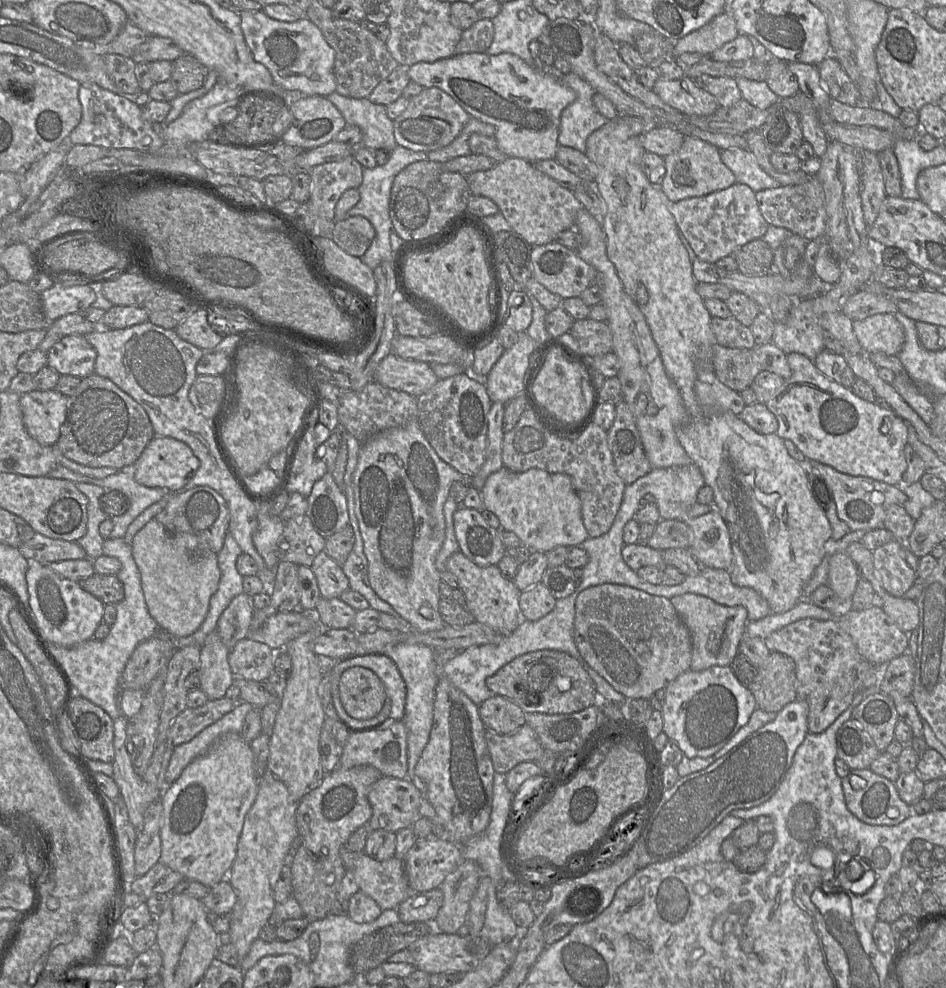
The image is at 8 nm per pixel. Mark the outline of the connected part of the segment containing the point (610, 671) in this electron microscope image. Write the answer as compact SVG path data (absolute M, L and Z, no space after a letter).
M604 583L588 587L579 593L575 601L574 640L581 656L589 666L603 677L616 691L630 699L641 698L649 700L656 691L665 689L670 682L682 673L688 671L691 665L691 634L670 600L662 596L650 595L642 590L626 585Z

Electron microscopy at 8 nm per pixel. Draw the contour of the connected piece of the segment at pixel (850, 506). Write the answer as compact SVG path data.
M806 461L808 470L817 472L829 487L836 504L838 517L846 522L850 530L872 530L883 527L887 507L896 504L903 506L908 497L902 485L890 485L864 476L841 473L829 465Z

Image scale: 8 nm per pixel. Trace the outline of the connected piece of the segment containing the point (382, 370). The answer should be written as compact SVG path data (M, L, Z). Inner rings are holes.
M389 354L377 366L372 382L419 397L438 380L428 363Z

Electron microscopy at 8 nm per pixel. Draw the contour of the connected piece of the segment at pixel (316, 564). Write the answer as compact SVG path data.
M324 551L315 557L310 568L315 575L322 598L339 598L344 591L349 589L348 579L341 566Z

